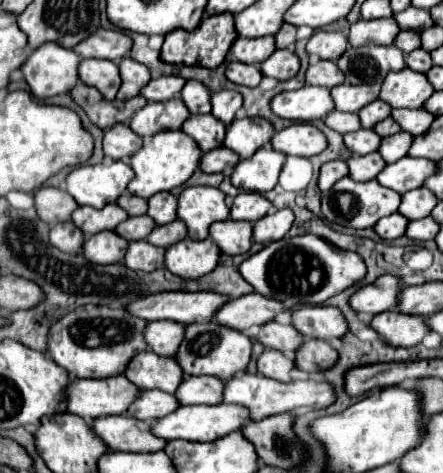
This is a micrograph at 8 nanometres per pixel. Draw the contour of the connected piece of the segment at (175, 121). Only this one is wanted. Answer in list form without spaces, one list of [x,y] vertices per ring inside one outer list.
[[[174,97],[170,101],[162,103],[146,103],[140,111],[134,113],[130,119],[130,129],[140,137],[150,137],[156,131],[168,131],[168,129],[180,129],[184,119],[188,119],[188,107],[184,107],[184,101]]]

